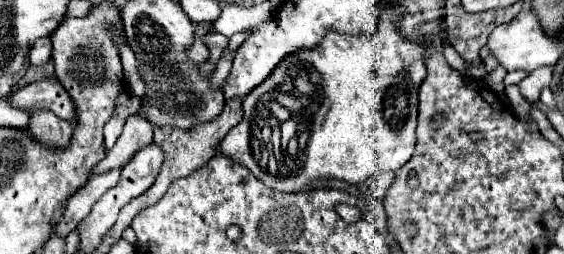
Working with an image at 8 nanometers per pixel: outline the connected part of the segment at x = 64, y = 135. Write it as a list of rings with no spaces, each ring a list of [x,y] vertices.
[[[35,110],[29,120],[29,134],[33,138],[45,142],[47,146],[67,146],[73,132],[73,124],[69,120],[59,118],[51,110]]]

